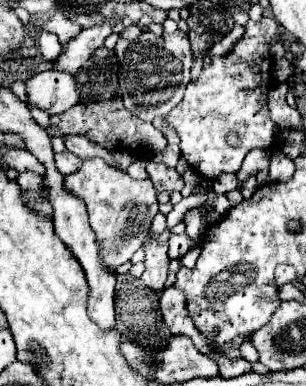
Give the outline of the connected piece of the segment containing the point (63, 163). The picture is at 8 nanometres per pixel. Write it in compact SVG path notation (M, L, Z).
M69 151L67 153L57 153L55 155L55 163L57 163L57 169L59 169L61 175L71 175L81 167L81 159L75 157Z

